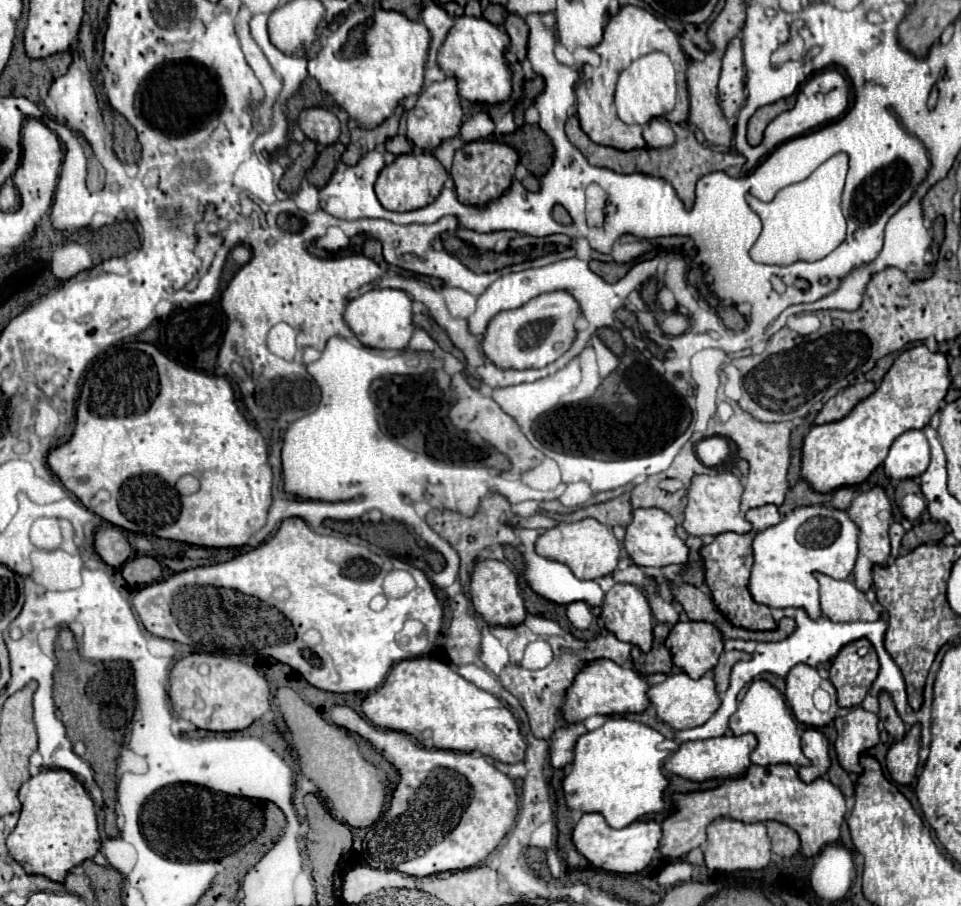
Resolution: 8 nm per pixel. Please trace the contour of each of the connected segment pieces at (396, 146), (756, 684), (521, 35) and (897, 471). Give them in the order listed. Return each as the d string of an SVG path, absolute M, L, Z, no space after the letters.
M394 136L394 138L390 138L386 142L386 150L392 152L394 156L402 156L402 154L410 154L412 146L410 146L410 142L404 136Z
M754 680L748 686L742 702L738 704L738 710L730 718L730 730L734 736L752 732L758 738L758 746L750 756L752 764L758 764L758 766L772 766L772 764L808 766L810 764L810 760L802 754L798 726L796 726L792 710L788 708L784 696L766 680Z
M508 14L504 28L510 36L510 50L506 56L512 56L518 62L522 62L528 54L528 32L530 32L528 24L524 22L524 18L520 18L516 14Z
M908 430L894 440L884 460L884 472L892 480L916 478L930 464L930 448L922 430Z

